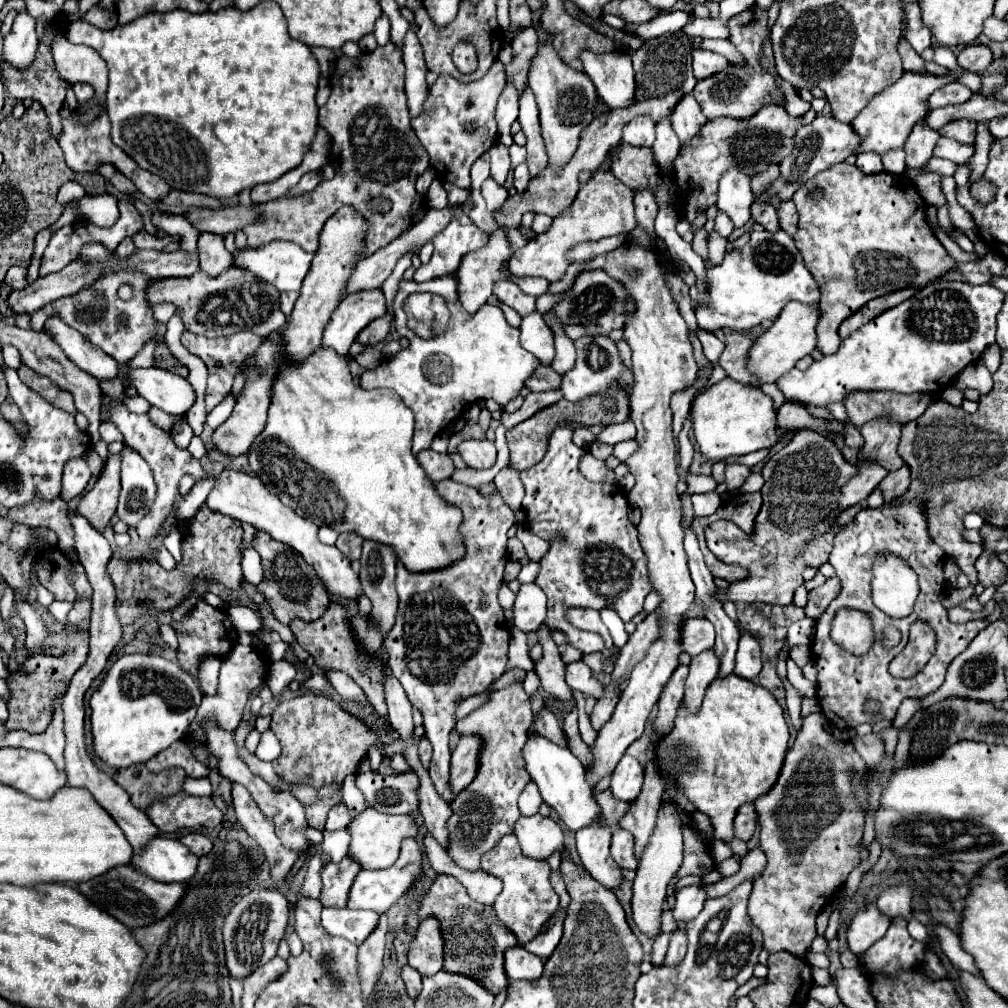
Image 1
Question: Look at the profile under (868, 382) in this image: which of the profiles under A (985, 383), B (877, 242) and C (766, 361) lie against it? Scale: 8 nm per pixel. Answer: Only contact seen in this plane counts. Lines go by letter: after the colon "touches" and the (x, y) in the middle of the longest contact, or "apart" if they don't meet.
A: touches (963, 370)
B: touches (836, 349)
C: touches (784, 373)

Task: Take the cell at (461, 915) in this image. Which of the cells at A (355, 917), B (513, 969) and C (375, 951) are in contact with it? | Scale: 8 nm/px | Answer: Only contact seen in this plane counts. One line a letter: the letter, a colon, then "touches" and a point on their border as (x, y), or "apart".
A: apart
B: touches (503, 961)
C: apart

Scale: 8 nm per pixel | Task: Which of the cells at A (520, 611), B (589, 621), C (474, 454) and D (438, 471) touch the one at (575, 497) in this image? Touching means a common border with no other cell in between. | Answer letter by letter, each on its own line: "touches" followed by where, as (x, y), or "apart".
A: touches (546, 600)
B: touches (585, 630)
C: apart
D: apart

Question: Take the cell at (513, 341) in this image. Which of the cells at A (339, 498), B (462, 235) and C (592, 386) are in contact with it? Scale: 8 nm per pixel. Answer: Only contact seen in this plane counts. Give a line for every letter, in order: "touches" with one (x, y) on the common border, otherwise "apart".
A: touches (404, 404)
B: touches (443, 275)
C: apart

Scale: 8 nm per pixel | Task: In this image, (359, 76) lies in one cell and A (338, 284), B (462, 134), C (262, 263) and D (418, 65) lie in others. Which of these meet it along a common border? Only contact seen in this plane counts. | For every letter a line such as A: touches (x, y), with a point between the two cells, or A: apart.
A: touches (337, 211)
B: touches (420, 142)
C: touches (281, 239)
D: touches (404, 85)

